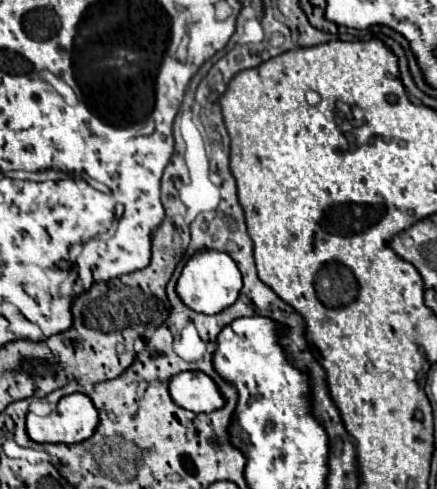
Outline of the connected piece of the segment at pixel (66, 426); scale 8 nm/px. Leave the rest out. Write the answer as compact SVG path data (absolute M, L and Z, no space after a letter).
M76 392L70 396L62 396L56 404L56 410L48 416L36 416L34 412L28 412L26 416L26 434L36 444L74 444L90 438L98 426L98 412L94 410L94 404L84 394Z

